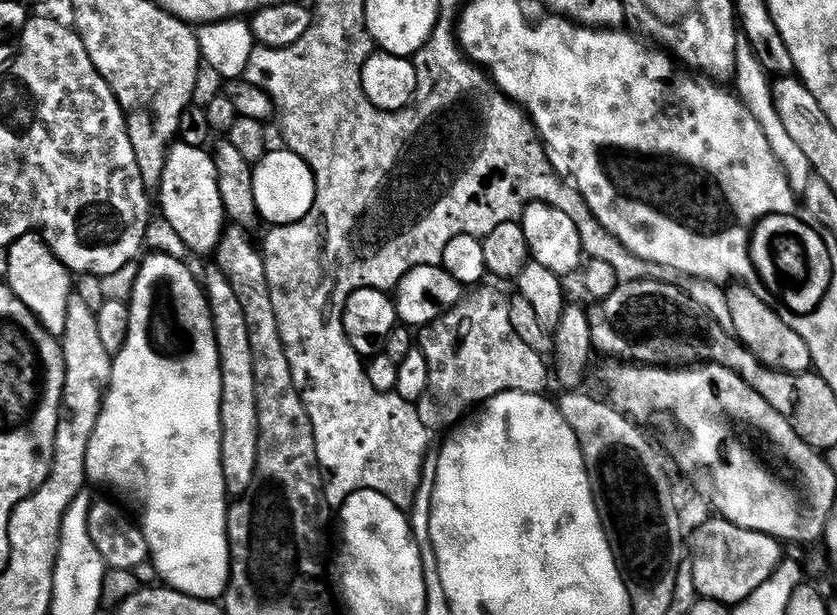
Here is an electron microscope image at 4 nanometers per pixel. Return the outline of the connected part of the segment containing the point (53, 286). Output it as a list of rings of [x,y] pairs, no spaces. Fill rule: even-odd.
[[[29,232],[23,235],[20,239],[15,240],[7,251],[7,272],[4,277],[6,285],[13,296],[22,301],[27,309],[37,317],[46,331],[54,326],[54,334],[56,334],[56,326],[62,330],[62,324],[66,324],[67,302],[74,293],[73,275],[55,257],[51,247],[39,233]]]

